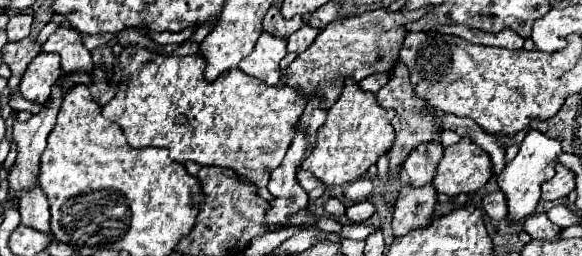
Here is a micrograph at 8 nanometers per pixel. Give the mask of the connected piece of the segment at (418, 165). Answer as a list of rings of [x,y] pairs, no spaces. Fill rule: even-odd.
[[[439,141],[421,143],[415,151],[411,151],[407,161],[403,163],[403,169],[409,175],[409,183],[413,187],[421,187],[425,183],[431,183],[435,167],[441,157],[443,157],[443,145]]]

